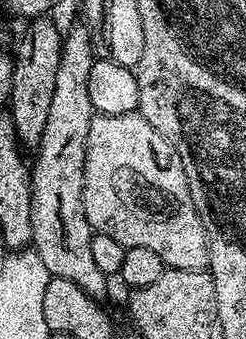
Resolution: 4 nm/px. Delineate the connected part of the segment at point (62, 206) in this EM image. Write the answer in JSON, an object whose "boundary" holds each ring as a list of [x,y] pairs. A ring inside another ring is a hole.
{"boundary":[[[75,29],[67,35],[63,43],[63,54],[57,67],[57,79],[53,87],[53,100],[49,103],[49,120],[45,123],[43,139],[38,146],[39,161],[33,165],[32,194],[31,194],[31,239],[34,256],[41,259],[48,274],[64,277],[82,286],[88,291],[96,291],[103,285],[105,274],[93,263],[91,239],[93,230],[85,219],[83,206],[83,176],[85,175],[85,155],[89,127],[93,116],[87,84],[89,83],[90,68],[96,58],[91,55],[91,43],[81,30]]]}

